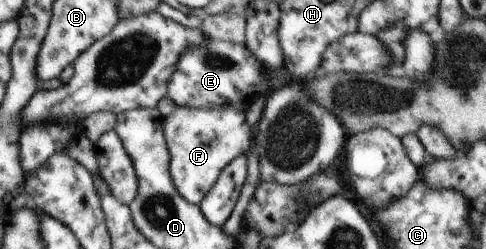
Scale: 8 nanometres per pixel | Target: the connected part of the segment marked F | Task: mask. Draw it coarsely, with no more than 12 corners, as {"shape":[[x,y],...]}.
{"shape":[[180,107],[164,123],[171,175],[199,205],[254,146],[235,107]]}

